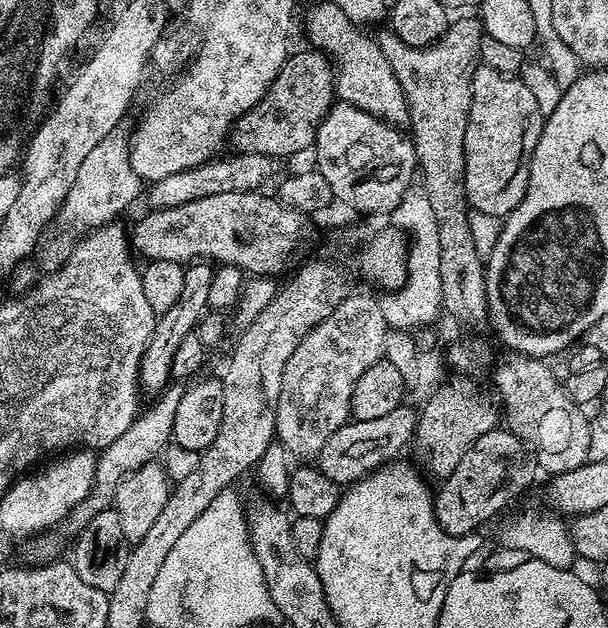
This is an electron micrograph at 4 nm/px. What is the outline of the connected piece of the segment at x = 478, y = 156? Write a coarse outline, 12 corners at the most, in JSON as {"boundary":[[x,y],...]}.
{"boundary":[[480,64],[465,195],[506,218],[544,117],[518,76]]}

